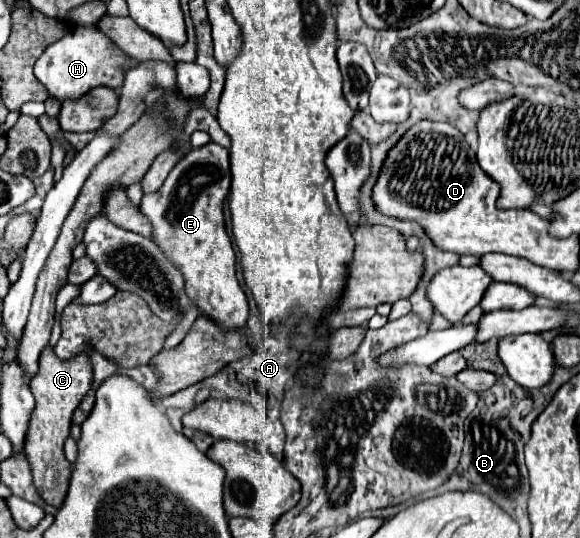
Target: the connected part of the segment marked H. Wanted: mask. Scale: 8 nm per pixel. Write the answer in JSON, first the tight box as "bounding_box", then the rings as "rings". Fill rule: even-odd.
{"bounding_box":[35,27,131,101],"rings":[[[79,27],[69,29],[65,37],[51,43],[47,51],[43,51],[43,55],[35,63],[35,77],[47,87],[51,97],[57,97],[59,101],[77,99],[99,85],[119,89],[123,83],[125,65],[129,63],[131,57],[125,51],[121,51],[101,29]]]}

